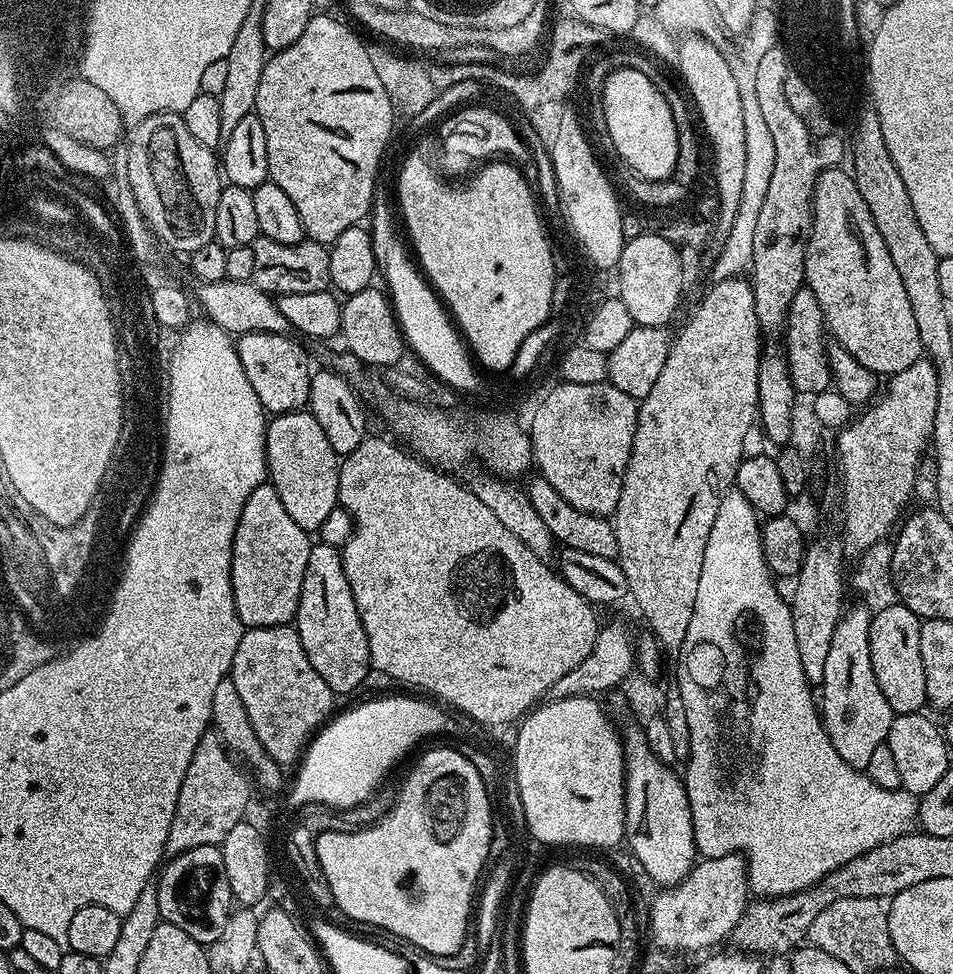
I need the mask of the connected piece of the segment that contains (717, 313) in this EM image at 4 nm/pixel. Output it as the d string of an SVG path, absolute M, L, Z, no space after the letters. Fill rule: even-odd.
M731 276L725 280L717 280L711 286L713 288L701 298L700 305L693 310L692 317L685 322L684 329L678 334L675 333L672 349L666 358L666 366L662 366L662 374L658 374L658 382L654 382L650 394L646 394L646 398L639 401L630 462L622 478L622 494L618 494L618 506L612 520L618 538L616 559L620 561L622 570L626 574L631 603L636 603L637 610L644 615L644 620L648 623L647 631L655 636L656 643L665 653L672 652L672 654L679 653L682 642L686 642L690 614L694 614L694 601L698 598L698 578L702 578L702 558L706 554L706 542L710 542L710 526L714 526L714 518L718 518L718 506L722 498L736 483L738 466L745 457L746 430L754 426L758 416L758 370L762 355L762 349L760 349L762 333L751 283L739 276Z

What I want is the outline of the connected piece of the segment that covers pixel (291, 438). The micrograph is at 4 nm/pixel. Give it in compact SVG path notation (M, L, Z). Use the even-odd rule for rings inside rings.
M308 410L273 415L264 430L264 451L268 461L267 475L272 487L278 490L278 498L282 498L282 506L286 506L286 514L290 514L290 518L294 518L294 522L298 522L304 532L319 533L322 522L326 522L326 517L330 515L330 510L338 507L340 460L330 442L326 442L326 433L322 426L318 426L318 418L314 418Z

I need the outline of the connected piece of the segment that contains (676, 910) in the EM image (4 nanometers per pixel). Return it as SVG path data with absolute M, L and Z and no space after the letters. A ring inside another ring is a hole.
M739 854L704 858L692 865L682 883L657 892L660 893L652 904L652 936L657 946L668 952L703 953L727 941L748 908L748 864Z

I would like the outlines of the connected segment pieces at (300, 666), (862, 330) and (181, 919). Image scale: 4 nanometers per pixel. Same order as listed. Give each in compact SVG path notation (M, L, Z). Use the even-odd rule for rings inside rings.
M283 624L269 628L247 629L244 637L238 642L238 650L234 650L230 675L238 688L238 695L242 698L254 734L268 752L269 759L276 761L280 766L292 763L295 765L303 757L321 725L333 715L332 700L334 700L330 686L326 686L318 670L310 666L310 658L306 658L306 650L302 650L302 642L295 627Z
M840 166L827 168L812 190L812 225L804 250L804 284L812 291L814 298L818 298L827 331L836 335L833 336L835 343L841 344L877 377L896 376L906 370L906 366L914 366L914 362L922 359L914 306L910 306L910 297L890 258L890 250L886 250L886 242L882 242L882 234L878 234L878 226L874 226L874 214L870 214L866 198L858 194L851 171L844 169L843 172L842 169Z
M194 846L194 850L186 850L171 857L159 869L154 887L163 923L178 926L178 930L190 934L190 938L205 946L216 944L222 939L226 924L234 911L234 901L230 878L226 878L226 866L219 847Z

